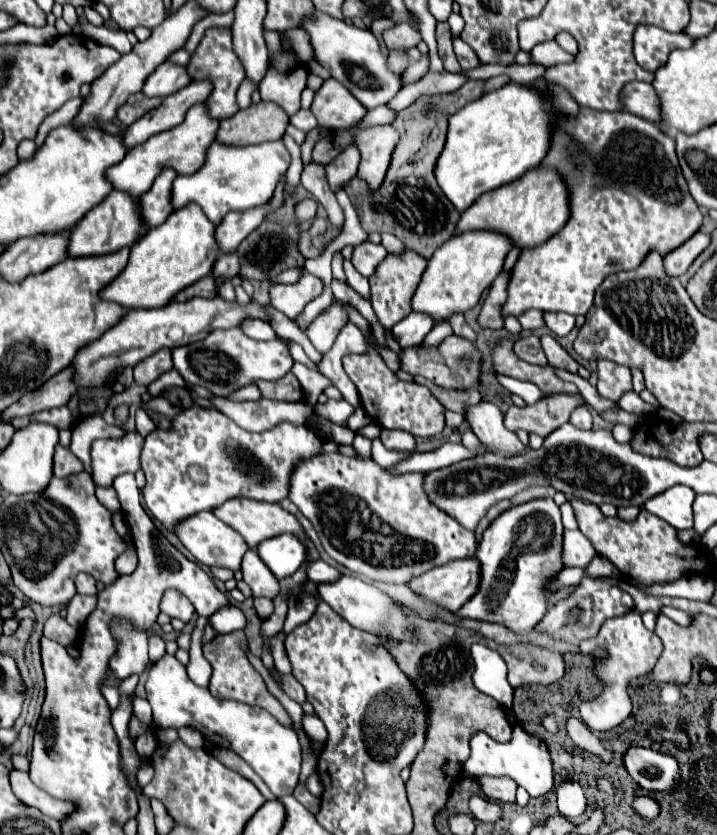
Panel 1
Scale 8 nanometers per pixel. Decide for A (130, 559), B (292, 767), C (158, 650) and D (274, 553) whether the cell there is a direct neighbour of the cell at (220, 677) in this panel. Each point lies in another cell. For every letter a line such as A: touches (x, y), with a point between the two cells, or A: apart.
A: apart
B: touches (250, 705)
C: apart
D: apart

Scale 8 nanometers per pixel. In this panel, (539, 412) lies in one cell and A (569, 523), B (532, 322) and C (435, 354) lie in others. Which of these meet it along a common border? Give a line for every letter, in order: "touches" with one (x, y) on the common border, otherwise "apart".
A: apart
B: apart
C: apart

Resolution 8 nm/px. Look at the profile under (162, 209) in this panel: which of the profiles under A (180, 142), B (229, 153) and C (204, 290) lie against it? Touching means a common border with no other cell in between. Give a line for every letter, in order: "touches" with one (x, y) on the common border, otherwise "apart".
A: touches (157, 176)
B: touches (172, 193)
C: apart

